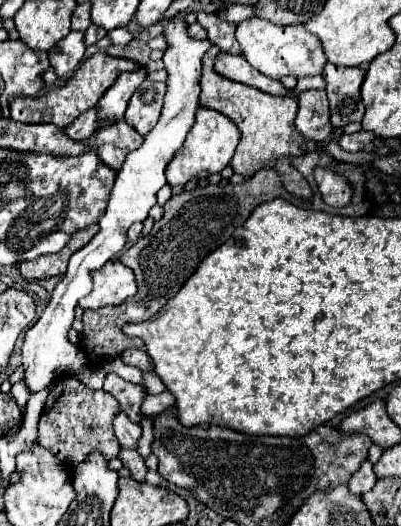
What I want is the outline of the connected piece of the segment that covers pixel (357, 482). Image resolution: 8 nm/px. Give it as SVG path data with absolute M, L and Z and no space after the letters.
M367 459L365 463L361 463L357 473L353 473L353 477L349 479L347 485L355 495L363 495L365 491L373 489L375 483L377 483L377 475L373 473L373 463Z

